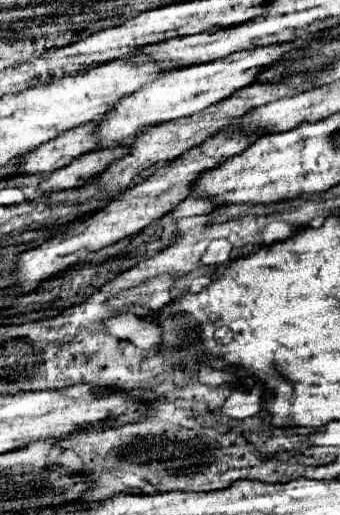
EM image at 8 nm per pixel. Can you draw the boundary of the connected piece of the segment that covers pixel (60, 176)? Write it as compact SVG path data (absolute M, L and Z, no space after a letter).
M116 145L116 149L102 149L102 151L82 155L80 159L76 159L68 167L62 167L62 169L54 171L52 177L42 181L40 189L62 191L62 189L80 187L86 181L90 181L90 167L94 169L94 173L98 173L98 167L108 165L108 161L114 161L116 157L122 157L124 153L128 153L128 147L126 145Z

